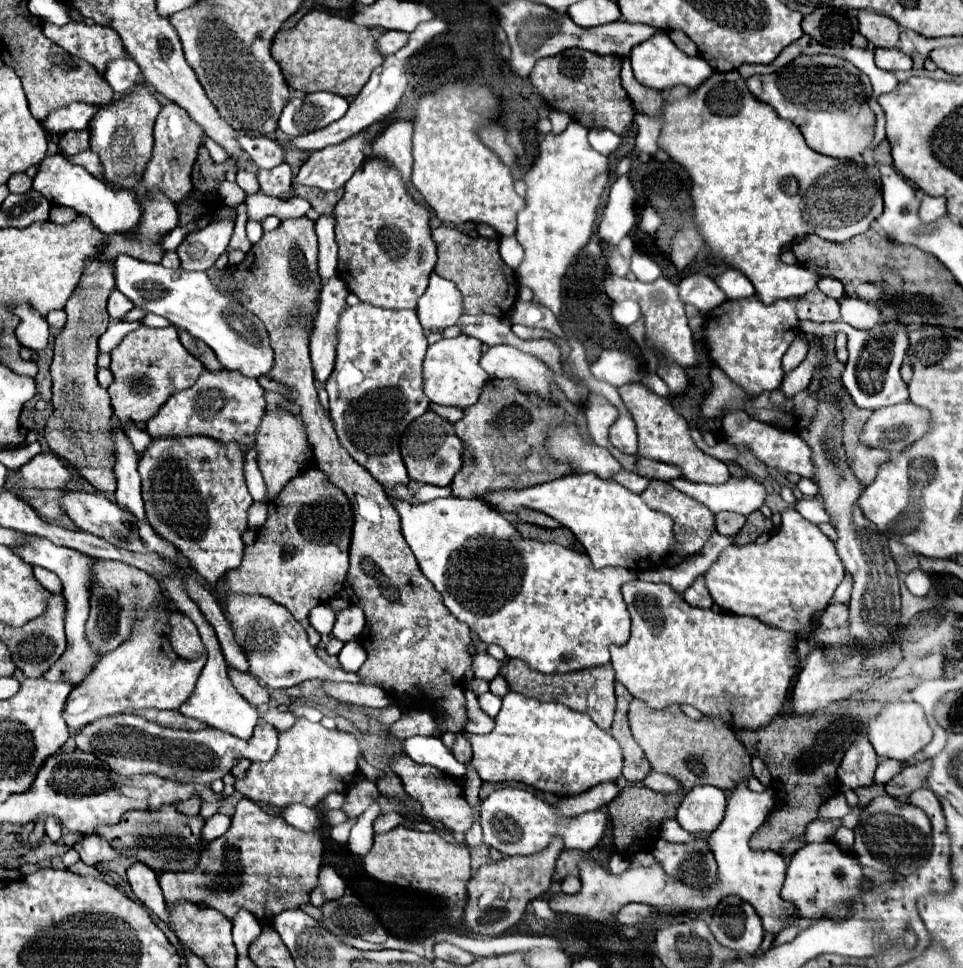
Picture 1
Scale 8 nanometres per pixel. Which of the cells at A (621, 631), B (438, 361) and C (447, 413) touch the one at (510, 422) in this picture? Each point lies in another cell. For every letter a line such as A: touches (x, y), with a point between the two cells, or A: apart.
A: touches (466, 498)
B: touches (478, 397)
C: touches (460, 417)

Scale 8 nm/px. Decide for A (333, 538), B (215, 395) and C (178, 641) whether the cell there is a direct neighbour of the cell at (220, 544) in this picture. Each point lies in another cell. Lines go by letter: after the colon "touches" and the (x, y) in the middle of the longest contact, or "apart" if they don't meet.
A: touches (231, 570)
B: touches (203, 435)
C: apart

